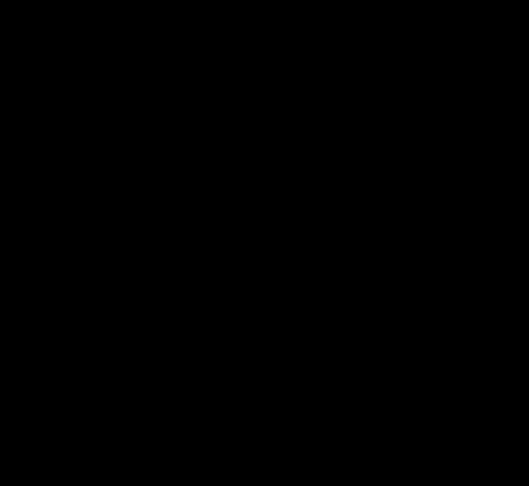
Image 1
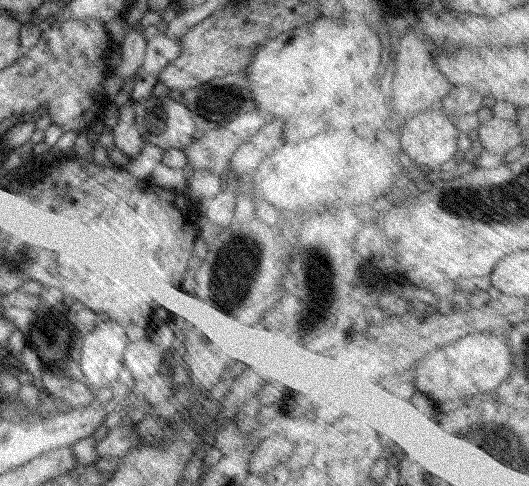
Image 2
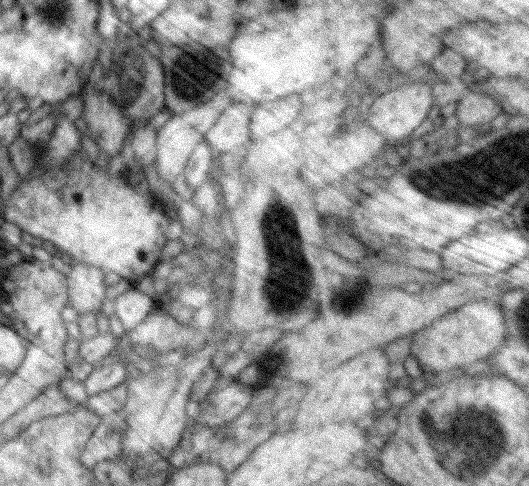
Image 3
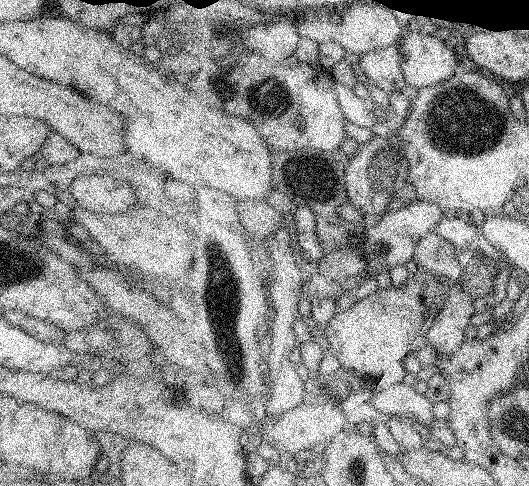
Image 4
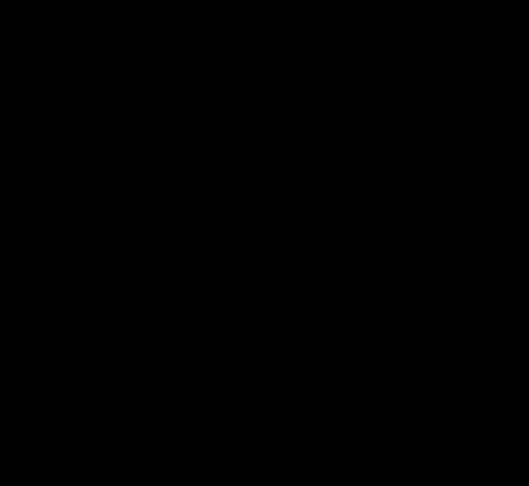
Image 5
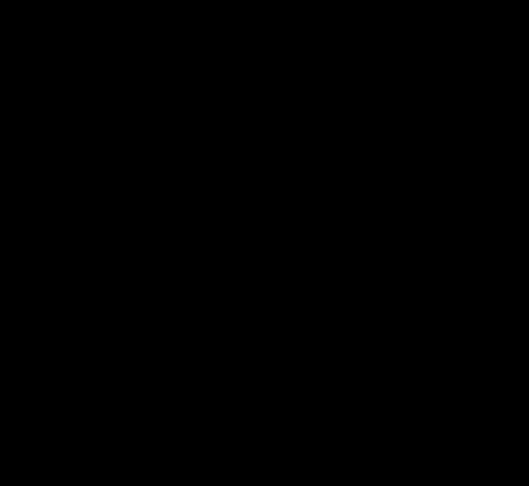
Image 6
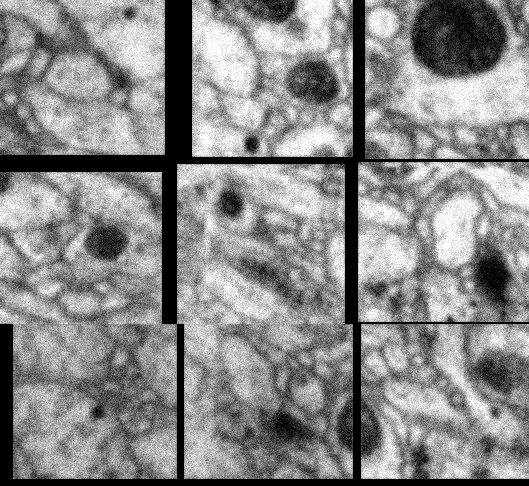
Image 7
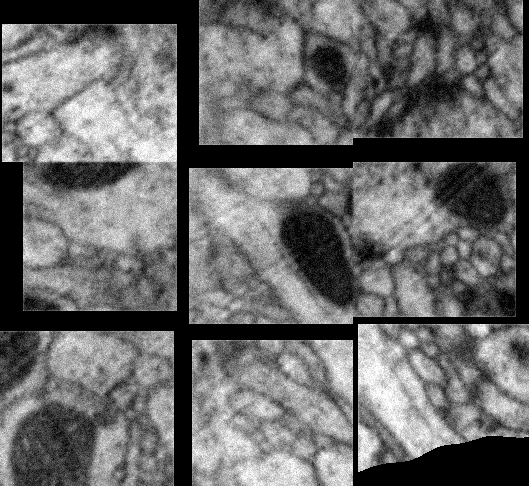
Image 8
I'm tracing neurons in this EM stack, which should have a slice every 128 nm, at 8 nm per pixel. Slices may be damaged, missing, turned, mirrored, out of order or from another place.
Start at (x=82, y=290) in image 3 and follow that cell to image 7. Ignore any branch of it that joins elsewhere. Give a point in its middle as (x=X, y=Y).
(x=454, y=221)

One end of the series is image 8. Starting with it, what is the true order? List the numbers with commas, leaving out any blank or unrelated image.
8, 2, 3, 4, 7

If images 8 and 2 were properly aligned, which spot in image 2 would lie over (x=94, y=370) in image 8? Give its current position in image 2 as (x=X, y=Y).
(x=444, y=382)

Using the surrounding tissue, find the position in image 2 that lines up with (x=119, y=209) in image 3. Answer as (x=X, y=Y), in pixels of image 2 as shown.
(x=154, y=226)

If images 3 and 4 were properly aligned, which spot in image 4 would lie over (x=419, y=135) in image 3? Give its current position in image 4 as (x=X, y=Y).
(x=74, y=222)

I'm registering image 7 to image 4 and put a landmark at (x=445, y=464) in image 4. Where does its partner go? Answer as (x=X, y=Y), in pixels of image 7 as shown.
(x=440, y=405)

